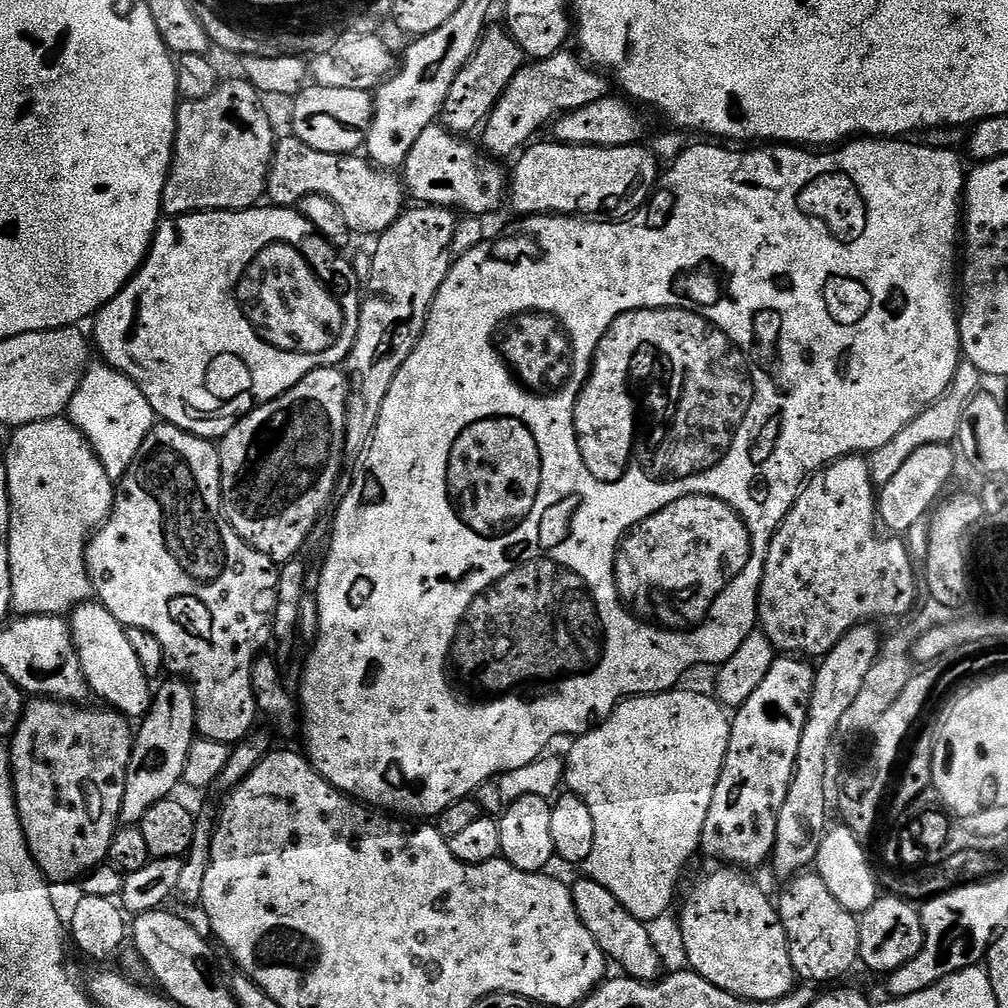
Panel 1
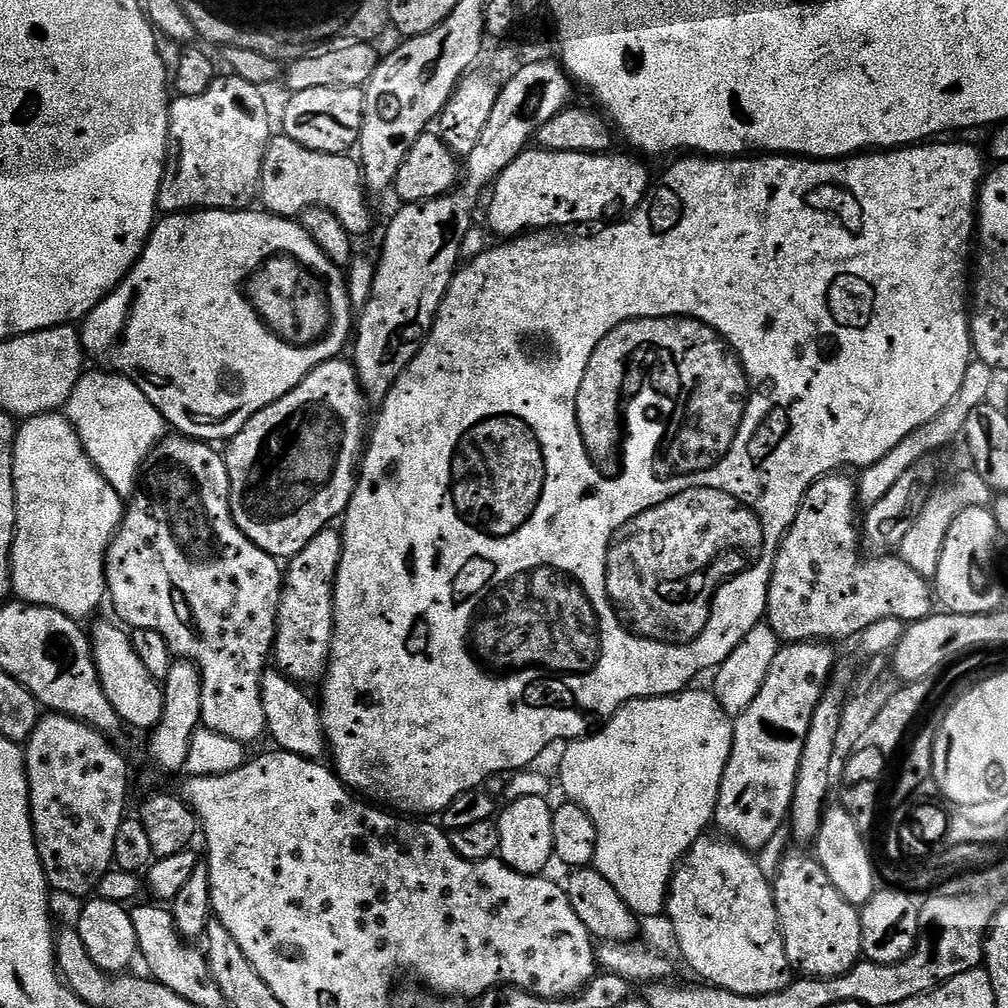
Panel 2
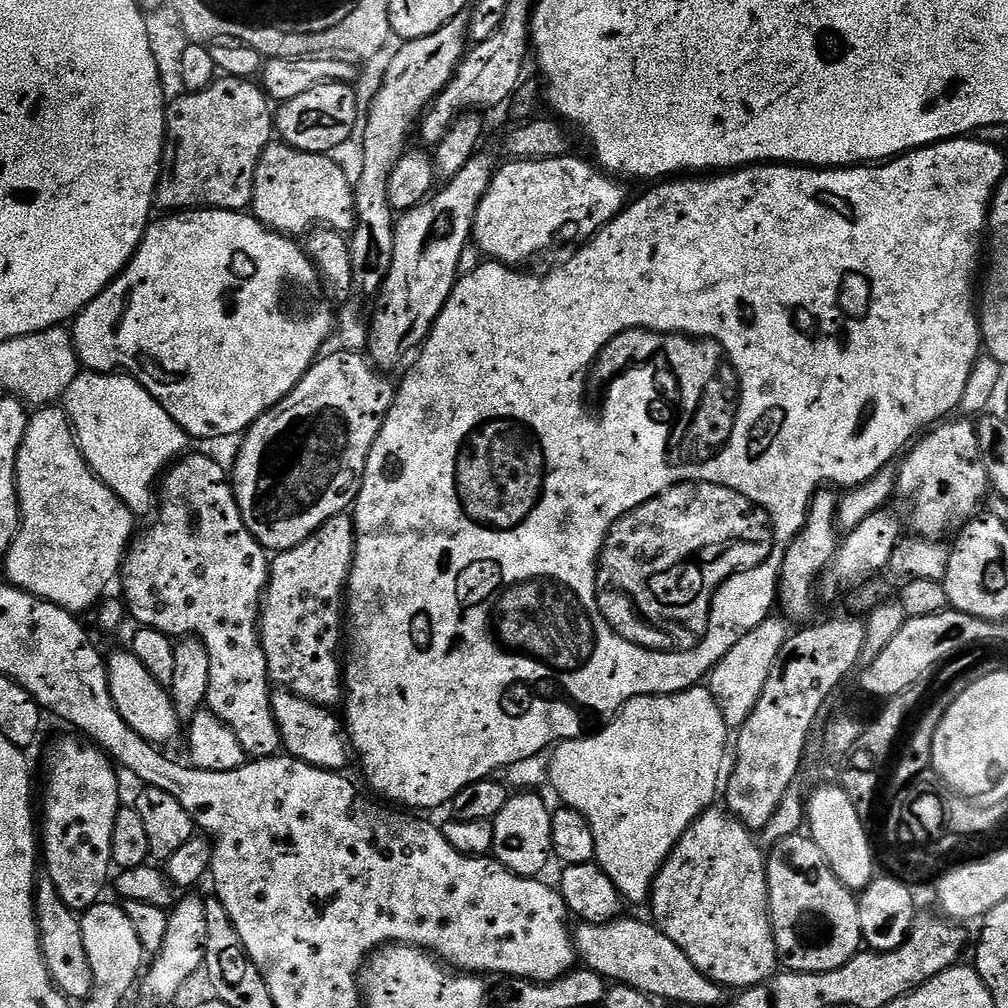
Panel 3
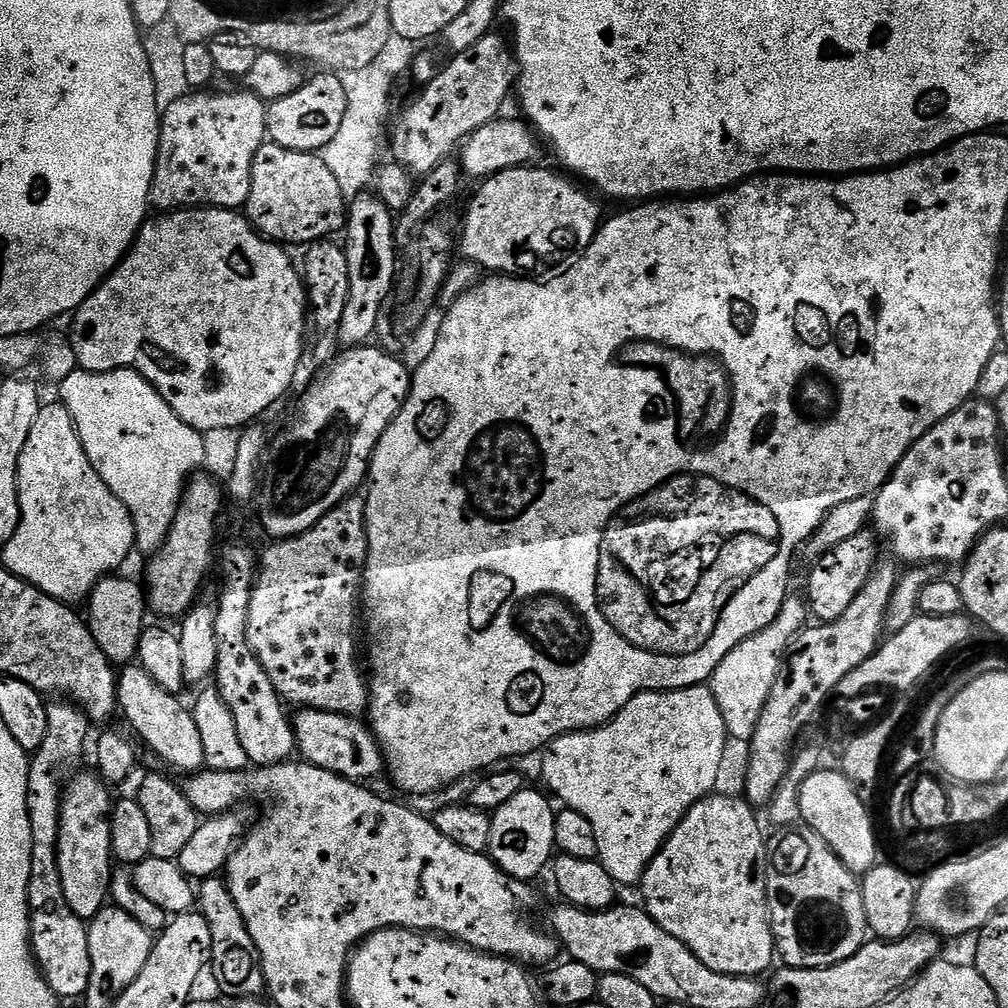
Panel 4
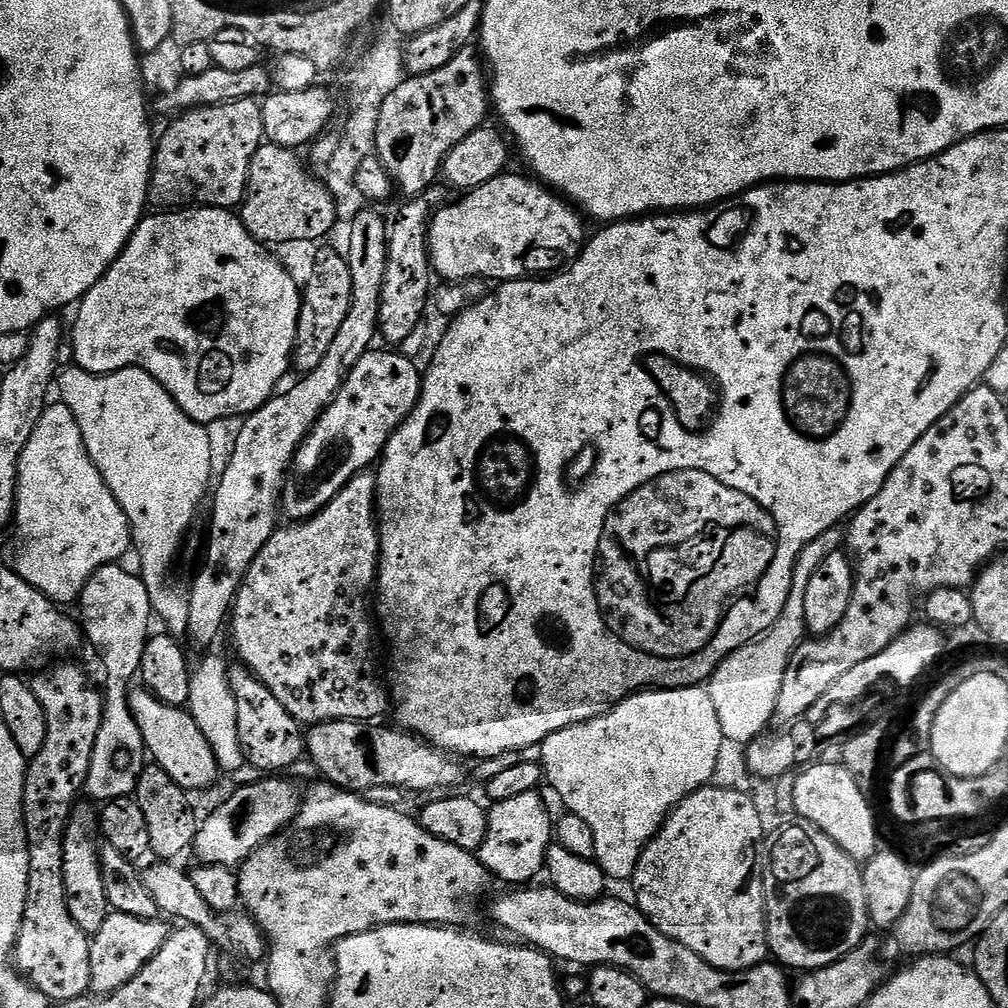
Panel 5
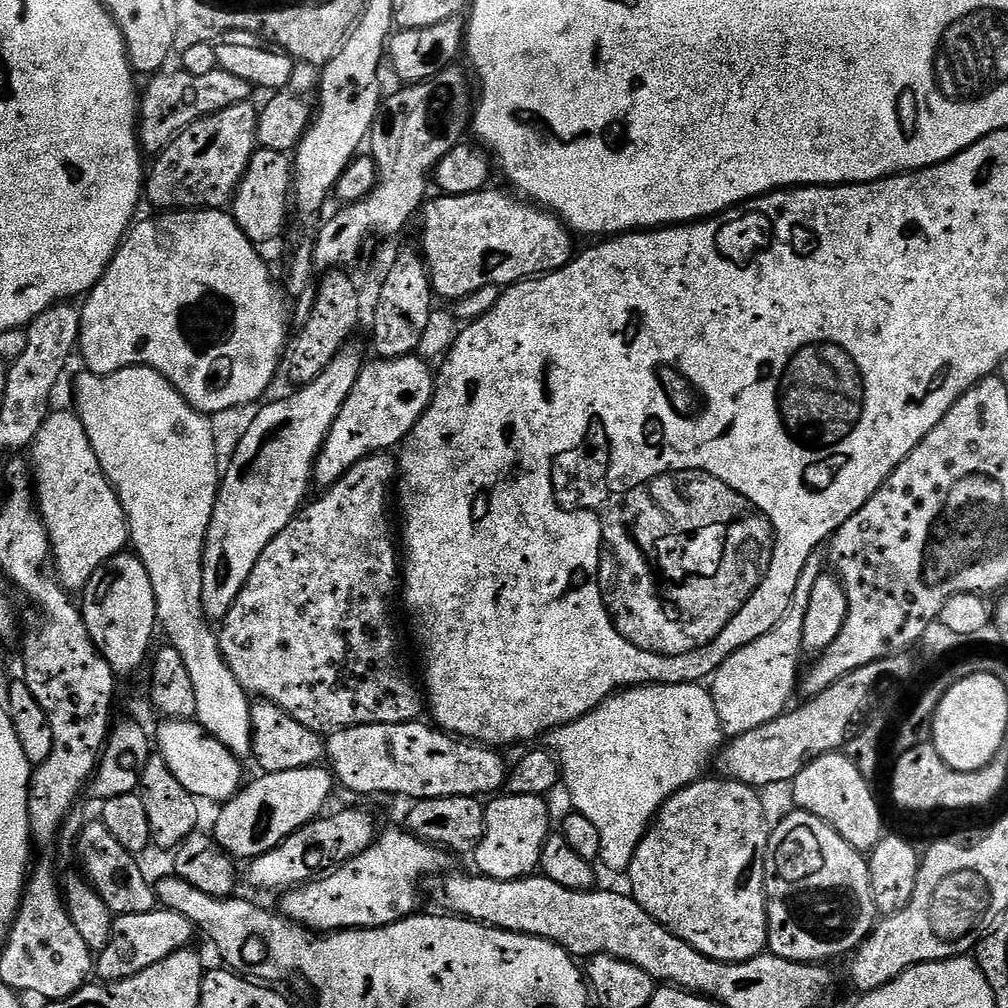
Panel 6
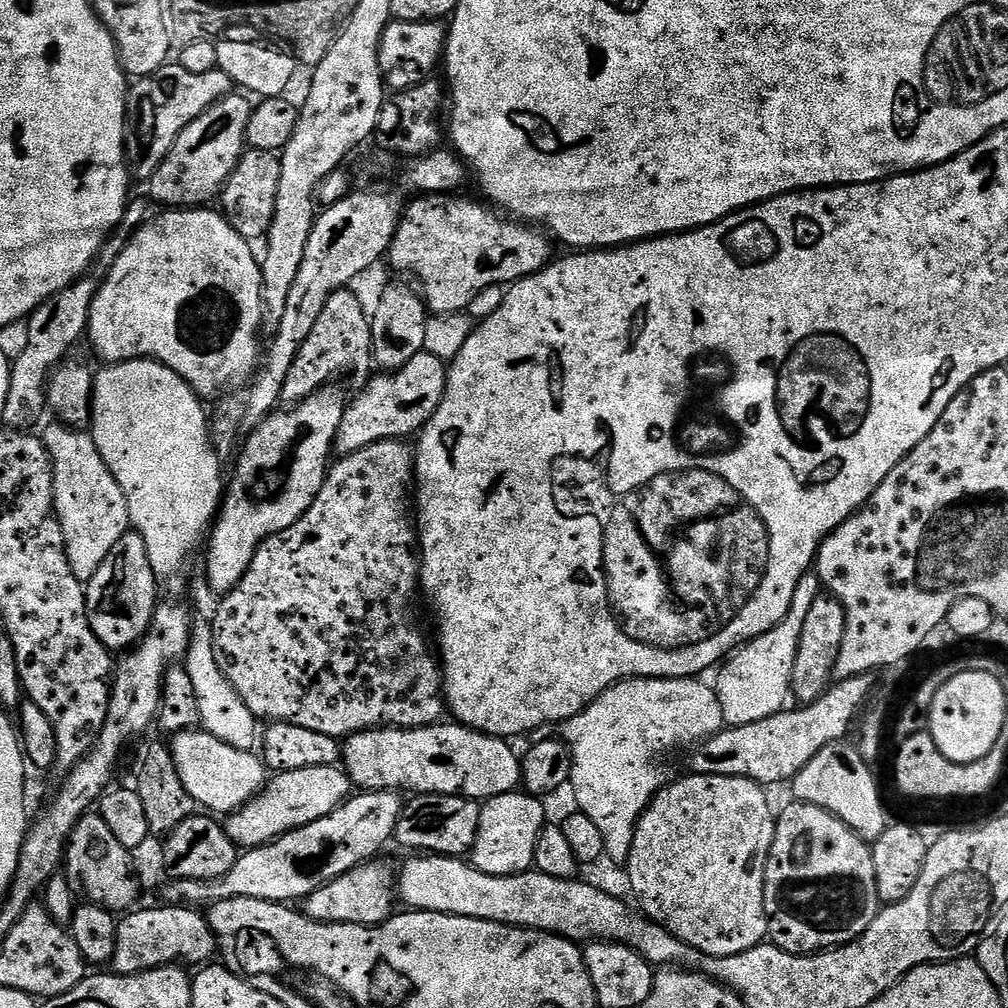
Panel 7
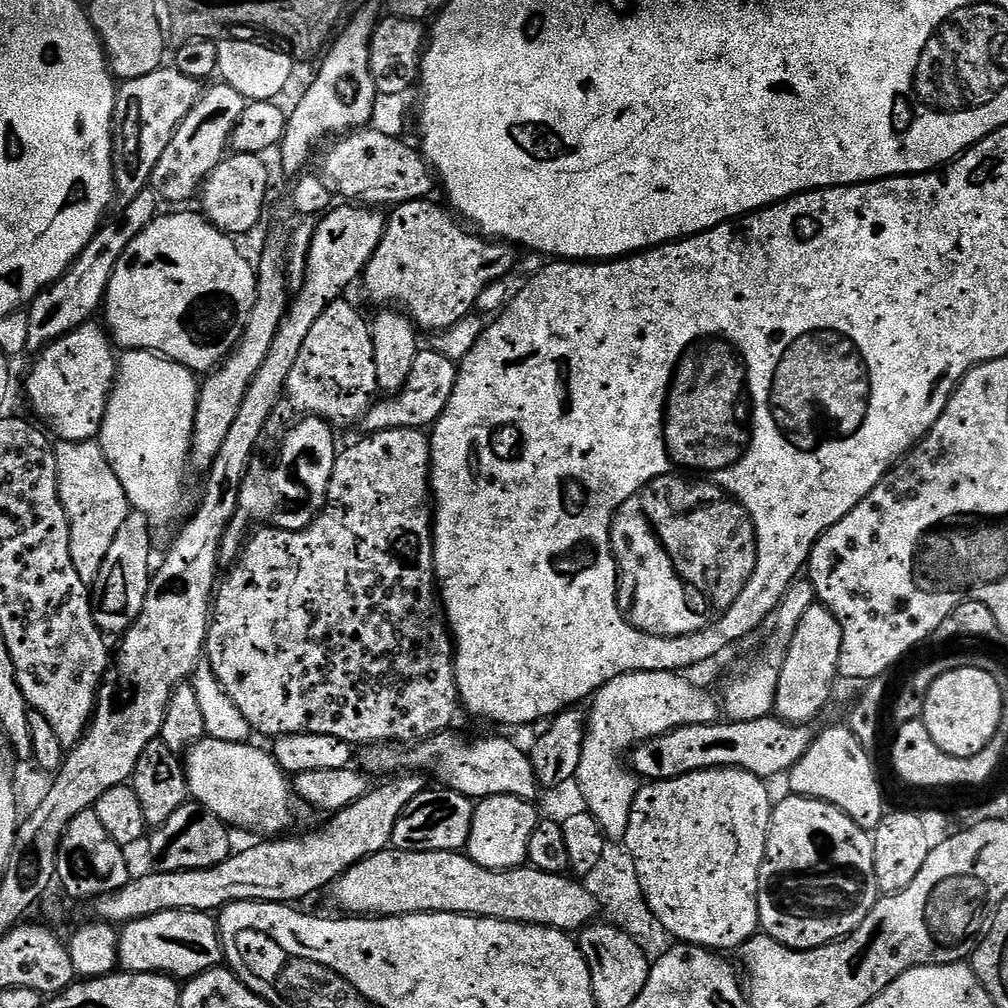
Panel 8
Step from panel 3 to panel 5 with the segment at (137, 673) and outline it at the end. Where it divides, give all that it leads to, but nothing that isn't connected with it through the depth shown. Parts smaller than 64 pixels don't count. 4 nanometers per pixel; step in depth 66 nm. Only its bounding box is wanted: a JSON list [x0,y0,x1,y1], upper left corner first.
[131,690,221,790]

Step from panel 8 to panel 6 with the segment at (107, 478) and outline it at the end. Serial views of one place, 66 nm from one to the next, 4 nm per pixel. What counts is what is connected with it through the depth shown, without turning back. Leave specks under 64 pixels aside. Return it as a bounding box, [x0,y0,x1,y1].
[30,411,129,593]

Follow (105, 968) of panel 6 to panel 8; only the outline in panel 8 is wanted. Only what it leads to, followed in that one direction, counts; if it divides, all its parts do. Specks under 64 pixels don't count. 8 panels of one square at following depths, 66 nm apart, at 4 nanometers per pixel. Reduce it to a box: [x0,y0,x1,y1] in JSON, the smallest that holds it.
[119,912,225,982]

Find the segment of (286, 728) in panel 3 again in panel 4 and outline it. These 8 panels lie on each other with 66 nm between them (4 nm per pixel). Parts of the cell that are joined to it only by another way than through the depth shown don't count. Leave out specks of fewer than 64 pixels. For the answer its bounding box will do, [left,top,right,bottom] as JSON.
[291,708,385,782]

